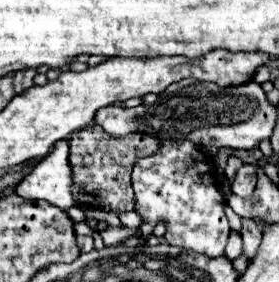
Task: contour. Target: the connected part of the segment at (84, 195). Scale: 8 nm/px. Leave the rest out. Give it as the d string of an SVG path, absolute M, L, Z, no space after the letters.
M93 124L79 130L69 140L69 164L73 166L73 200L83 208L97 208L113 214L133 210L131 170L137 160L147 158L159 150L159 140L147 134L129 134L127 138L113 138Z

